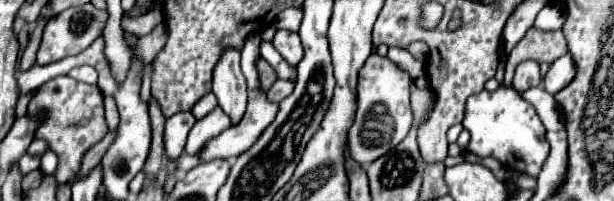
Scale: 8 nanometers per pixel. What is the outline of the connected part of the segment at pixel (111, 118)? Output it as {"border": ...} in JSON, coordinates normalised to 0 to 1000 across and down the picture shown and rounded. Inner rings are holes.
{"border":[[[179,478],[169,483],[171,592],[178,642],[187,642],[194,622],[194,557],[187,498]]]}

